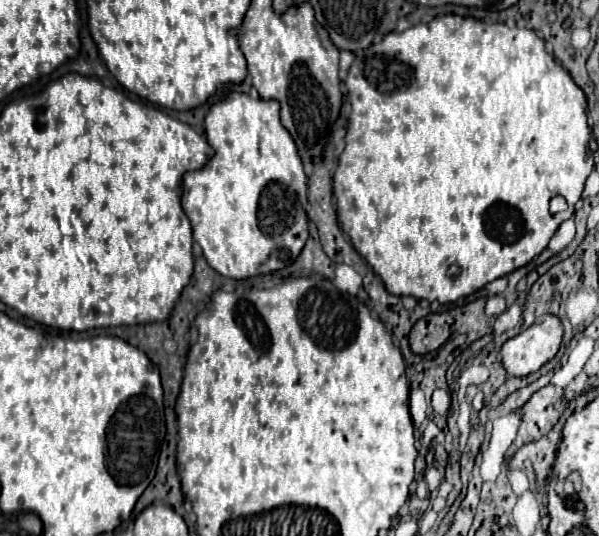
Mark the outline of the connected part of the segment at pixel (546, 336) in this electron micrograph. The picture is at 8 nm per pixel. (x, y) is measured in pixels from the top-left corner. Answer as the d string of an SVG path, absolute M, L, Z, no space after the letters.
M545 316L543 322L535 322L521 334L509 338L501 346L501 362L507 376L527 376L537 372L549 362L563 338L563 326L557 316Z

